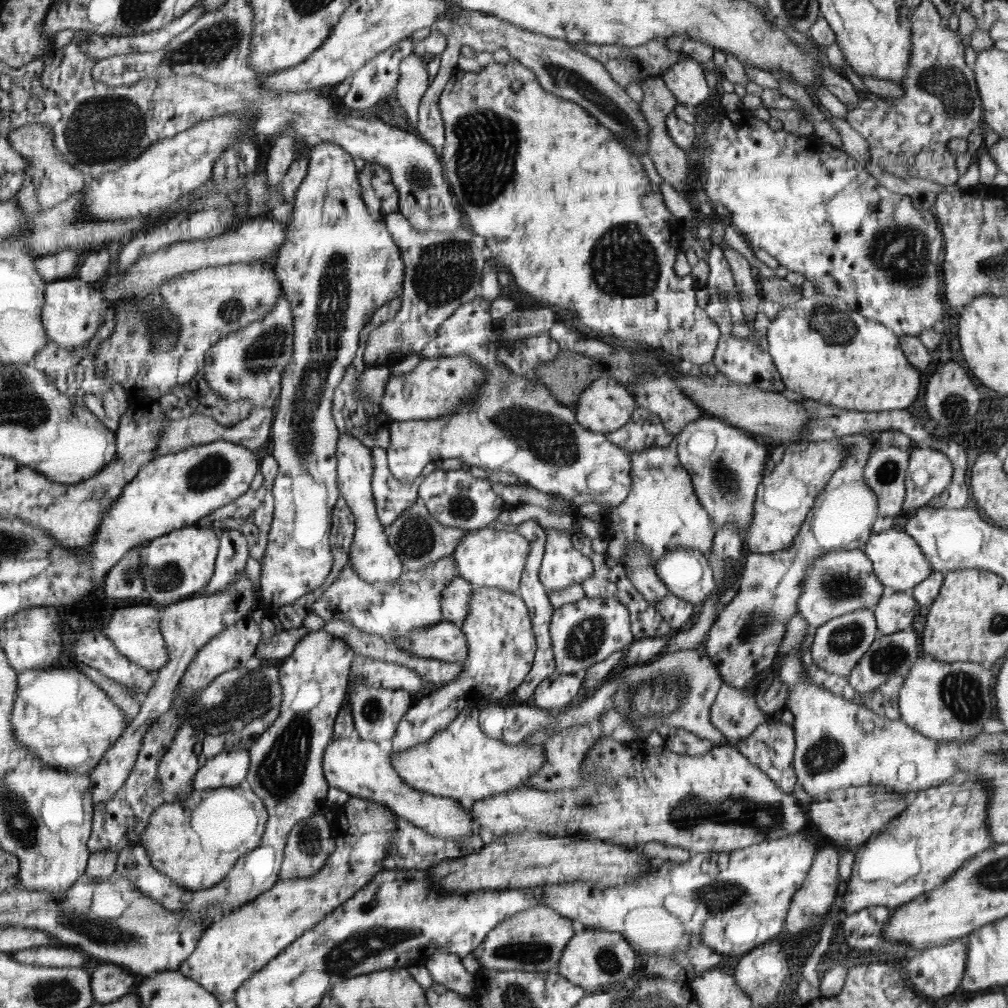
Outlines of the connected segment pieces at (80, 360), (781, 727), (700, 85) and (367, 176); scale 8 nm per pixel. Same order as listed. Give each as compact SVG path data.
M110 306L110 309L104 315L102 327L84 345L76 349L65 349L56 344L56 342L49 340L49 344L42 348L42 352L38 352L31 364L37 370L44 372L48 376L50 383L61 394L70 398L77 406L85 407L87 410L94 410L93 413L101 419L105 426L115 432L119 428L120 419L126 414L132 393L108 381L106 377L98 379L97 370L93 364L94 357L96 357L96 349L100 347L102 341L112 335L115 326L114 311L115 308Z
M770 722L762 729L754 729L744 741L733 744L751 763L757 764L787 795L792 794L796 786L796 775L793 769L796 738L794 728L783 722Z
M692 58L670 66L662 78L666 87L674 93L676 104L696 107L711 94L704 77L704 67Z
M368 164L360 175L362 194L375 219L385 220L385 216L398 210L398 189L391 173L380 164Z

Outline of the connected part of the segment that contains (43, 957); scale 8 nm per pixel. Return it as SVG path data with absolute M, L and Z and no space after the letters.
M42 945L12 952L12 957L22 964L66 968L86 966L86 956L75 947Z

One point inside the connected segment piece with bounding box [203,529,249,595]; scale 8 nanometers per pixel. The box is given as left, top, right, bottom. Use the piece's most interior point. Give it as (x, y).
(233, 552)

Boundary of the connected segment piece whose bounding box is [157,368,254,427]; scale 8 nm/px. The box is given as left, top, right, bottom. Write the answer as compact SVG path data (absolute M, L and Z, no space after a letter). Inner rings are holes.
M203 368L198 370L198 373L191 379L190 383L185 383L179 389L174 389L171 394L166 394L157 400L161 410L164 410L164 417L168 421L180 420L188 418L192 414L203 414L217 421L226 427L238 425L241 420L248 418L254 410L253 403L250 400L238 400L229 404L223 400L206 382L205 371Z

